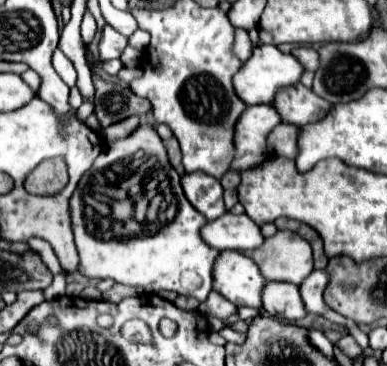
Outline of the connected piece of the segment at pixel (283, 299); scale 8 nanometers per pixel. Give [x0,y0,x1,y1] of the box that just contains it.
[263,281,307,323]

